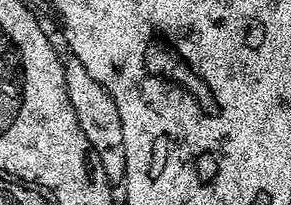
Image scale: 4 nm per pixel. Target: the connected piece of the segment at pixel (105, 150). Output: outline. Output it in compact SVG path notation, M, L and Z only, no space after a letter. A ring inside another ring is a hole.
M65 55L63 61L66 92L70 94L74 114L78 114L82 134L86 134L86 142L90 142L94 154L98 154L98 162L102 162L102 170L108 181L123 181L126 174L126 146L122 146L122 114L118 114L118 106L111 94L97 80L90 78L90 70L86 70L86 66L82 66L76 56Z

